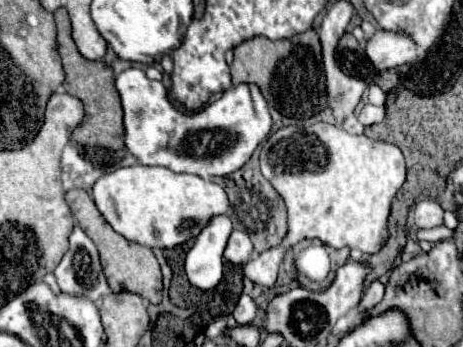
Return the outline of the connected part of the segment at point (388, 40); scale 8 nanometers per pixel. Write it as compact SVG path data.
M377 31L375 37L369 39L365 53L375 69L385 71L413 61L417 57L417 47L407 35Z

